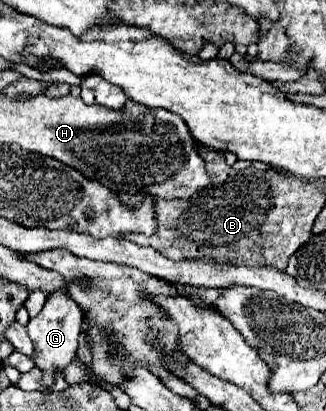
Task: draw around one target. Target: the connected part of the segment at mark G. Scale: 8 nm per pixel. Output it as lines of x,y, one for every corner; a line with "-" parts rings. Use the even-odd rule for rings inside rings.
57,289
55,293
49,293
39,315
29,319
27,331
31,341
35,343
35,365
45,373
41,381
43,385
51,385
53,373
59,367
65,367
67,363
71,363
71,359
75,357
77,341
81,335
81,323
83,323
83,311
79,309
79,305
75,305
75,301
71,301
65,289

